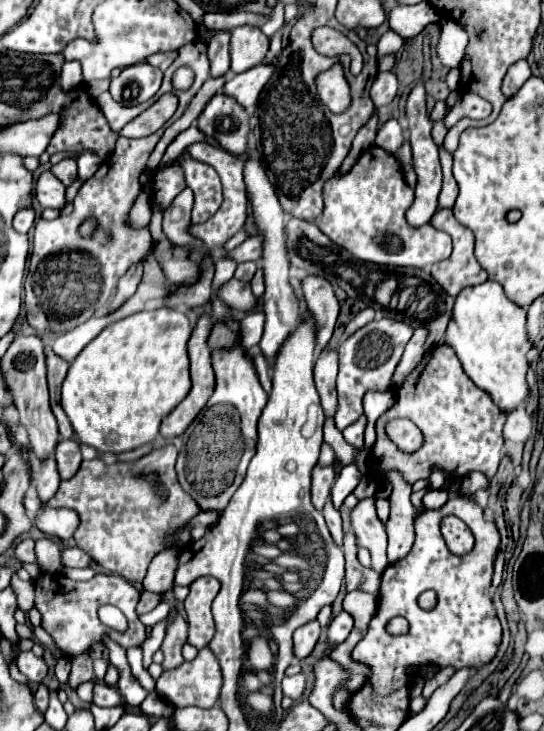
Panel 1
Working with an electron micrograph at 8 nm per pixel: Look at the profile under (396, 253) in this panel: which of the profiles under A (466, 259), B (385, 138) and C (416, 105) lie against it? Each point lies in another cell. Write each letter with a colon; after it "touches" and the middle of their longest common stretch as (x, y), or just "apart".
A: touches (450, 239)
B: touches (383, 149)
C: touches (407, 210)

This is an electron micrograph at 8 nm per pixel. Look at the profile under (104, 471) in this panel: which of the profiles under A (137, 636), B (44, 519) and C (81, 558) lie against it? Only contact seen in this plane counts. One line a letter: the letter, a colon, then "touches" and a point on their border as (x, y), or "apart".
A: touches (118, 575)
B: touches (69, 508)
C: touches (85, 552)

